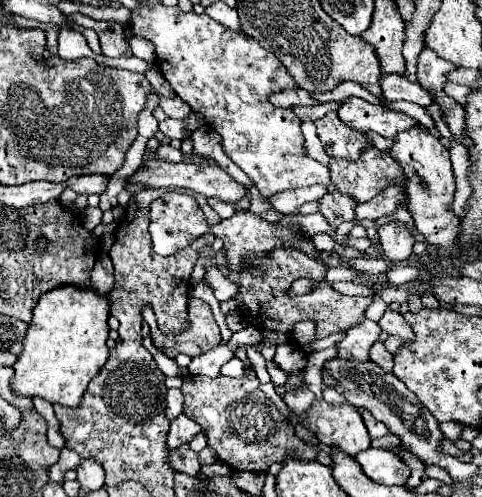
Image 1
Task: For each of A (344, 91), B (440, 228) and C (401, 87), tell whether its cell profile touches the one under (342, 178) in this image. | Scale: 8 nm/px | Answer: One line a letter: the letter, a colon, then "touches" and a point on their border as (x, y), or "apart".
A: apart
B: touches (399, 168)
C: apart

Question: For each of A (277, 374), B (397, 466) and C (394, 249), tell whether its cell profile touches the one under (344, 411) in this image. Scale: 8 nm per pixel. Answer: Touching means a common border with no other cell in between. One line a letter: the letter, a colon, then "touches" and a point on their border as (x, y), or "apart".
A: apart
B: touches (362, 450)
C: apart

